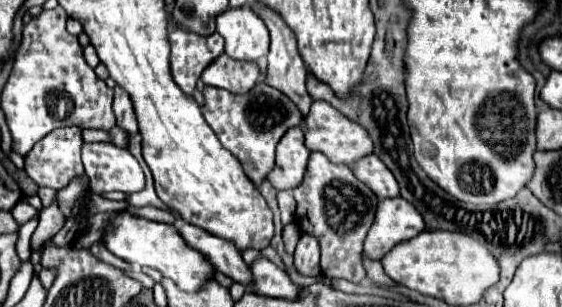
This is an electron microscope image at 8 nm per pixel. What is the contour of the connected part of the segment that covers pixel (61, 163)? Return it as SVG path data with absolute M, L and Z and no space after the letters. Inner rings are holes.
M59 127L43 137L27 155L25 155L25 173L39 185L49 189L63 189L75 175L83 175L81 163L81 129L79 127Z

